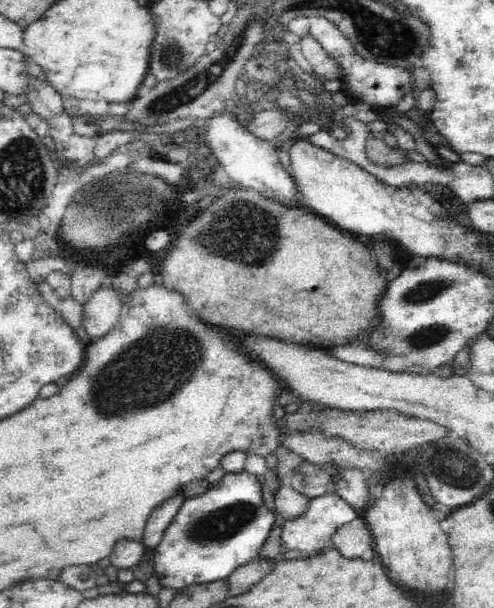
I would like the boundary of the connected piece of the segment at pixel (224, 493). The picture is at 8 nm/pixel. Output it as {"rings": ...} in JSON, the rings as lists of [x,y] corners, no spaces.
{"rings":[[[247,472],[226,473],[219,484],[183,501],[167,526],[151,559],[162,587],[181,592],[186,586],[228,578],[249,560],[258,557],[261,546],[275,526],[275,512],[263,502],[261,478]]]}

